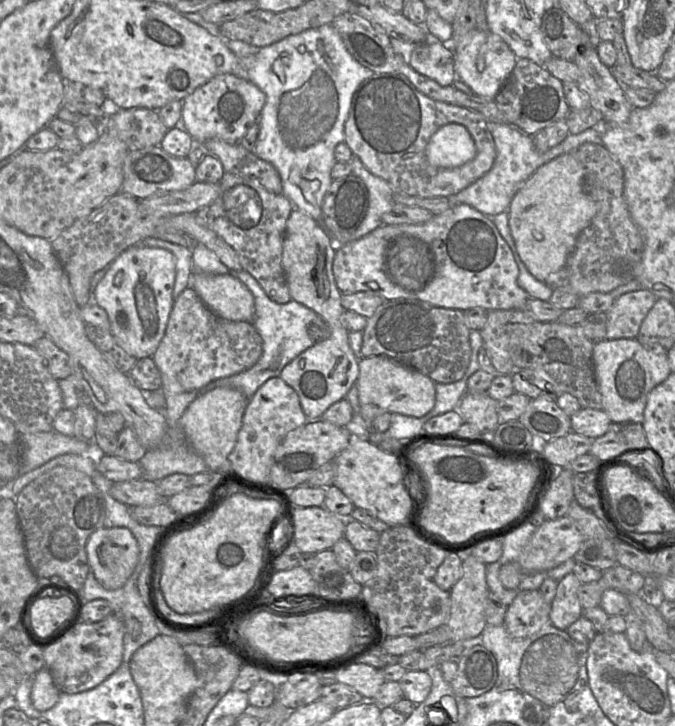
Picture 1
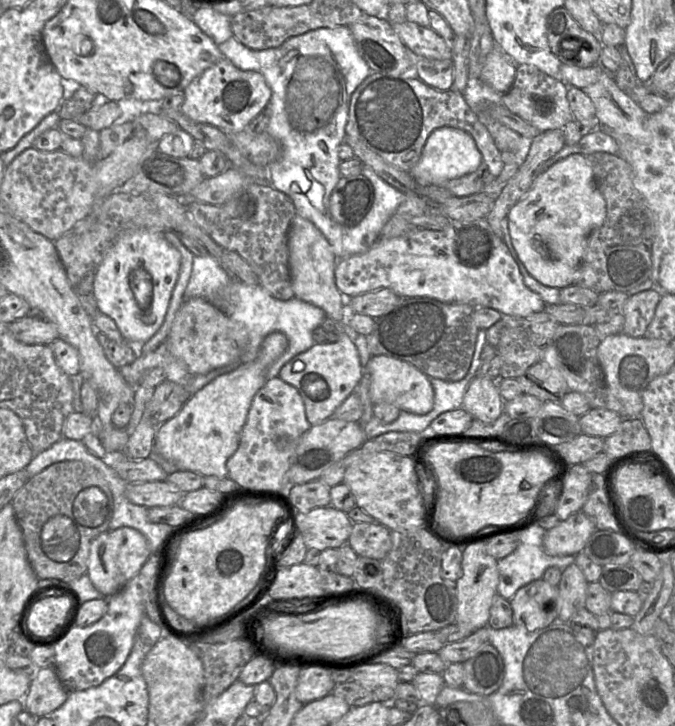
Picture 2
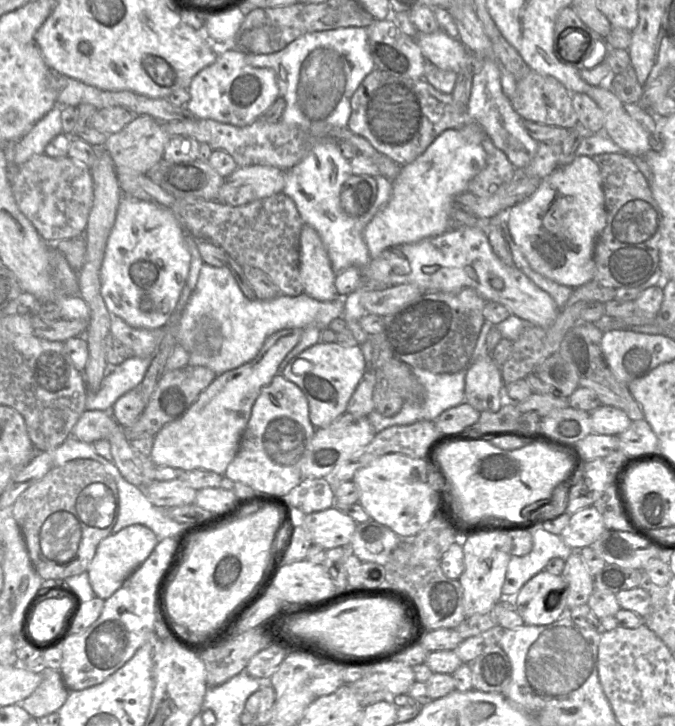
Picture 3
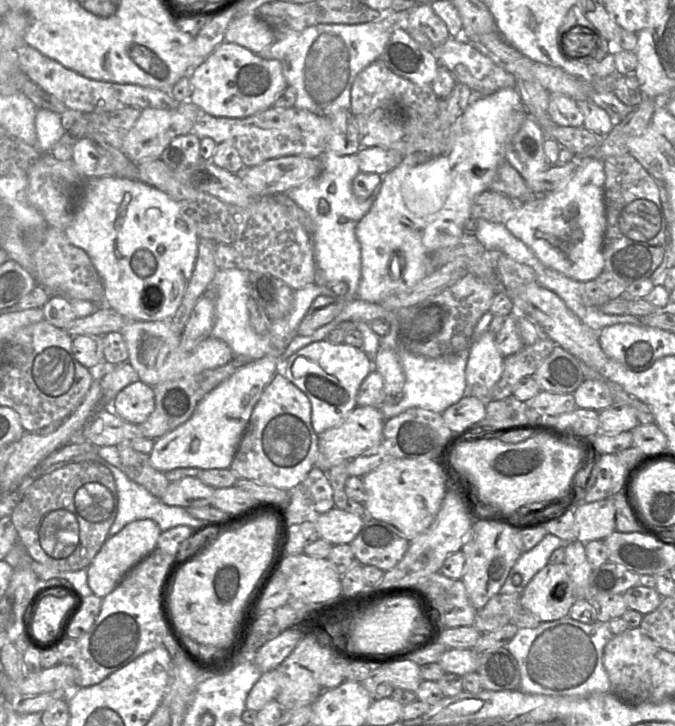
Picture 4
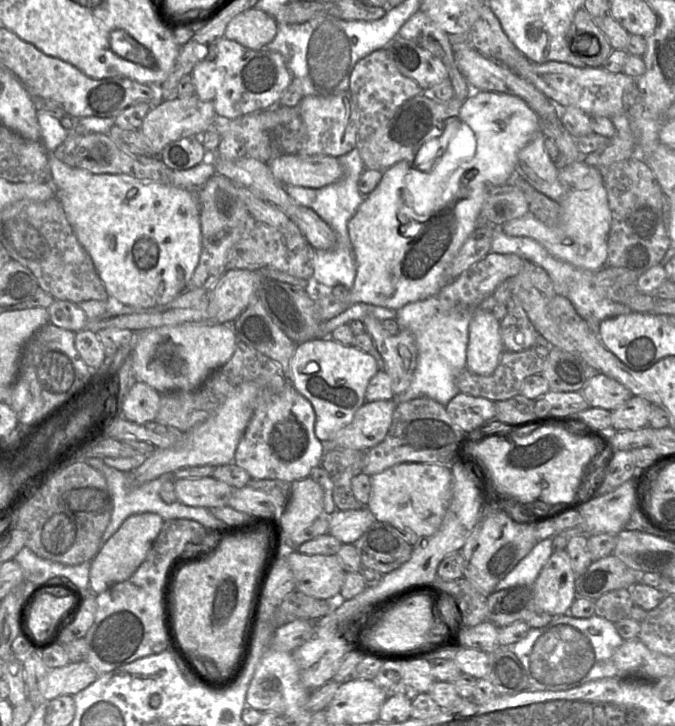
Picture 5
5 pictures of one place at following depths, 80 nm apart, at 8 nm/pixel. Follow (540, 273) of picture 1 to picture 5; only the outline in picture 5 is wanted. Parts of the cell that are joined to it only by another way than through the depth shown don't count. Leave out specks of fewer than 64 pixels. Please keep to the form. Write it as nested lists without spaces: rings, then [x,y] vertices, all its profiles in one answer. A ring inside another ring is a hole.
[[[602,182],[589,189],[568,190],[559,202],[562,207],[559,223],[547,226],[532,214],[509,221],[502,226],[508,236],[529,237],[541,244],[553,257],[568,262],[578,268],[597,272],[607,265],[608,234],[611,225],[611,212],[607,192]]]

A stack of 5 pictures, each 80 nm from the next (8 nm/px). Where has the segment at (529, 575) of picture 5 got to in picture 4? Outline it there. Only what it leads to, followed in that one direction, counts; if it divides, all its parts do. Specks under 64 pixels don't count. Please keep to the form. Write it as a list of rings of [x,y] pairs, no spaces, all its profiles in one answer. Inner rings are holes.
[[[547,533],[535,547],[520,555],[501,587],[500,594],[508,594],[509,591],[509,594],[515,591],[521,594],[533,577],[549,563],[552,552],[558,547],[566,547],[567,543],[569,542]],[[515,575],[521,577],[519,585],[513,584]]]

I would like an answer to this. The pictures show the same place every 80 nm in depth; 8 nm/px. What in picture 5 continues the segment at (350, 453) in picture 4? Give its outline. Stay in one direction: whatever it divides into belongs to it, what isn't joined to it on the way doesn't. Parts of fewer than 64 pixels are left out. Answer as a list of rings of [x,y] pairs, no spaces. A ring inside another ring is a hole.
[[[395,396],[392,400],[365,402],[332,442],[324,444],[327,447],[367,451],[386,437],[395,408]]]

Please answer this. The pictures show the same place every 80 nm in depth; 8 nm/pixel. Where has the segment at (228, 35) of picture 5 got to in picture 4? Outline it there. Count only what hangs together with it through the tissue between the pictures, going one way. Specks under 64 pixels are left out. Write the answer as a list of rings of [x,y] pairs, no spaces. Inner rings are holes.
[[[254,13],[235,17],[225,32],[225,42],[234,43],[259,54],[276,40],[273,29]]]

